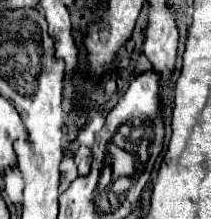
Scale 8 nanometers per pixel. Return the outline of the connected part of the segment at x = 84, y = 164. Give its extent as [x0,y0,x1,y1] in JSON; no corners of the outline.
[73,145,91,175]

